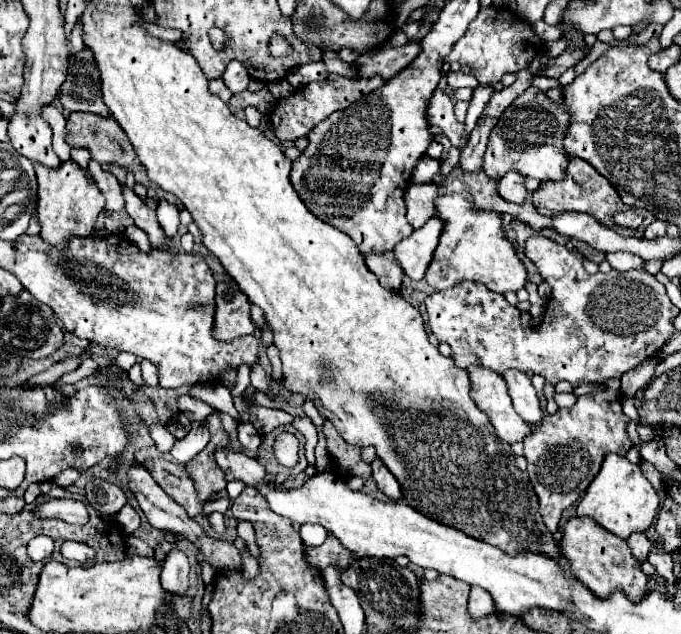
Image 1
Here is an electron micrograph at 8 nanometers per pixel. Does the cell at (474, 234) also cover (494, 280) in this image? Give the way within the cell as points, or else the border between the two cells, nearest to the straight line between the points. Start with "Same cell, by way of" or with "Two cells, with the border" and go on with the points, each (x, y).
Same cell, by way of (483, 257)

